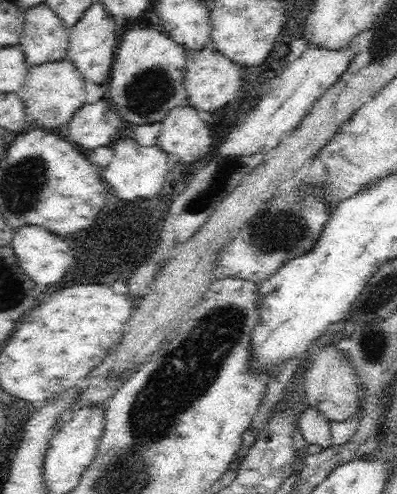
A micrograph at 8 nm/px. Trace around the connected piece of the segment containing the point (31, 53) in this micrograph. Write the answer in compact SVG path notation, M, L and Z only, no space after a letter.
M45 2L25 8L19 44L33 65L66 56L69 28L65 20Z

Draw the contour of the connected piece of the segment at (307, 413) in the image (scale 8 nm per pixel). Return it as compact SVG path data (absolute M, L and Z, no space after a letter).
M309 405L308 408L300 410L296 418L297 430L300 430L300 436L310 445L320 444L328 449L330 446L330 419L326 413L316 405Z

